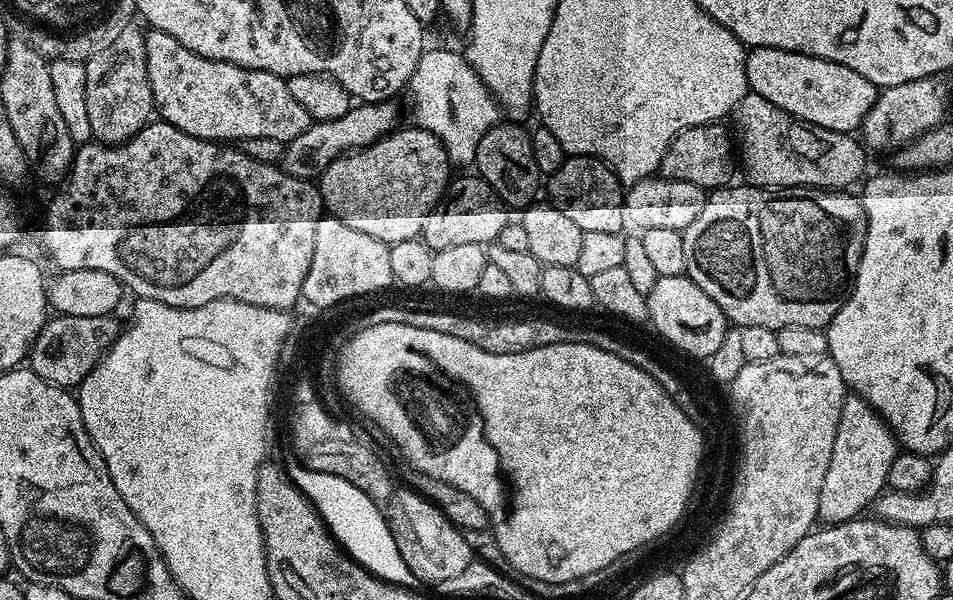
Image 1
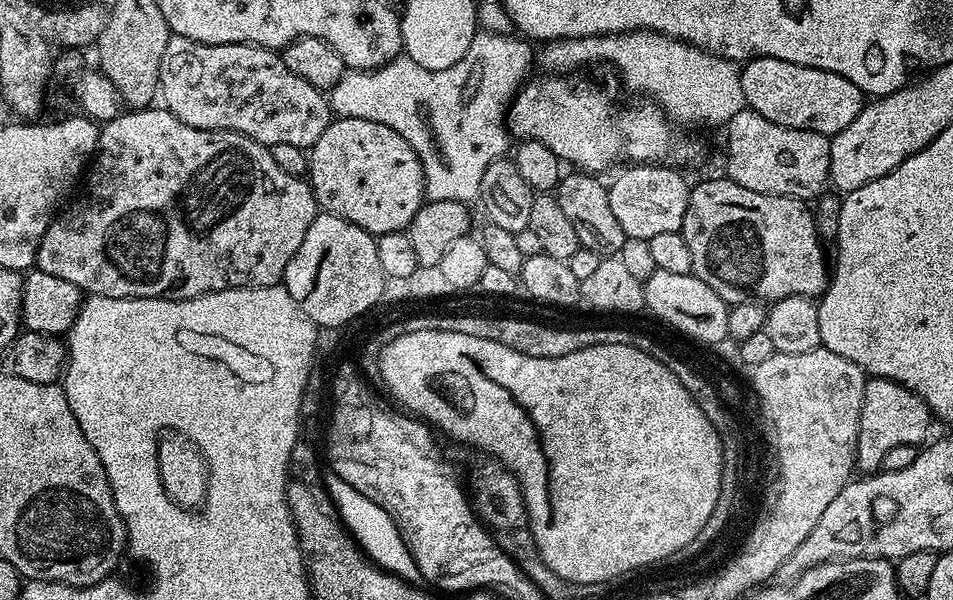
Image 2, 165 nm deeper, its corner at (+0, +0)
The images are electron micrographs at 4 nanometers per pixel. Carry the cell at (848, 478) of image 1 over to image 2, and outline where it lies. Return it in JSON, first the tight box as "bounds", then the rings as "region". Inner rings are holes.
{"bounds":[856,376,934,474],"region":[[[877,376],[865,379],[862,414],[858,422],[856,468],[864,474],[881,471],[882,458],[886,458],[886,453],[893,446],[923,445],[929,439],[928,427],[931,424],[934,424],[933,414],[917,392],[911,392],[893,380],[883,380]]]}

